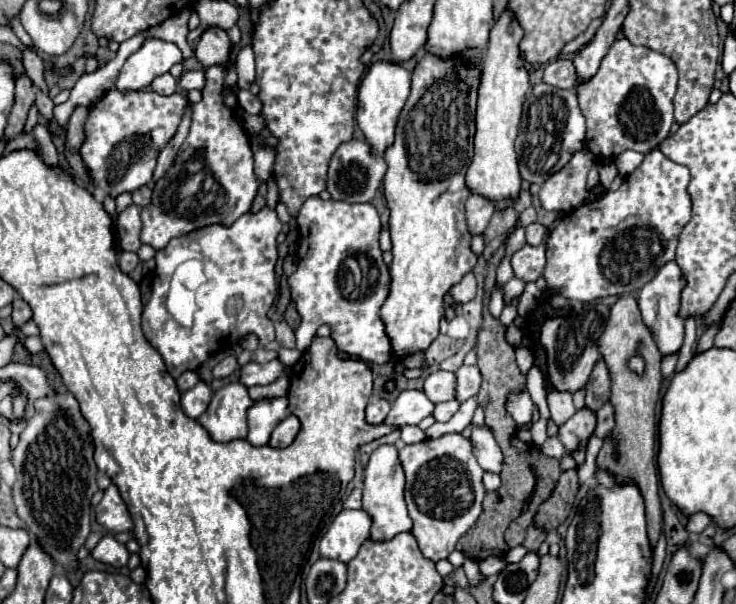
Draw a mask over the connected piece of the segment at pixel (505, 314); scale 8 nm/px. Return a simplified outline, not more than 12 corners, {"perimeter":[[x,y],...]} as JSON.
{"perimeter":[[520,296],[504,306],[500,320],[504,326],[516,318]]}

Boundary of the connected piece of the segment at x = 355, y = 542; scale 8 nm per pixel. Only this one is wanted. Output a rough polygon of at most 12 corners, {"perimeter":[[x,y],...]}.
{"perimeter":[[342,510],[320,540],[320,554],[350,562],[370,536],[366,510]]}

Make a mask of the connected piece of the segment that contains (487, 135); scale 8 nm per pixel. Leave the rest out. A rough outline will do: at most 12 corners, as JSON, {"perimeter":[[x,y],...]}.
{"perimeter":[[506,8],[478,86],[474,194],[510,206],[514,140],[530,88],[524,28]]}

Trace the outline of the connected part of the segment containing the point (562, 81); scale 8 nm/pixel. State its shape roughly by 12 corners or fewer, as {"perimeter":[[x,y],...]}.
{"perimeter":[[558,58],[544,68],[544,82],[574,88],[578,74],[572,60]]}

